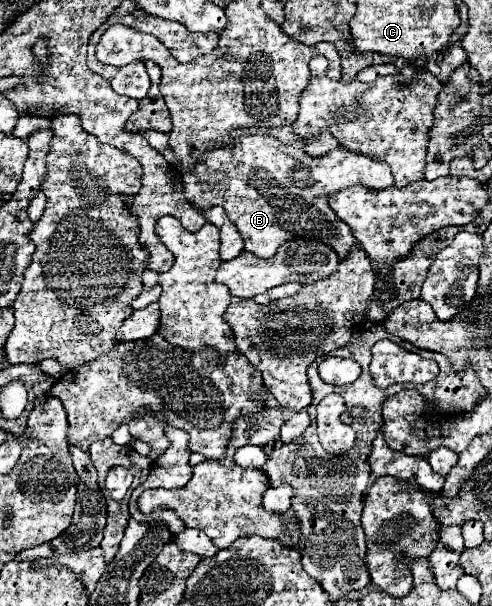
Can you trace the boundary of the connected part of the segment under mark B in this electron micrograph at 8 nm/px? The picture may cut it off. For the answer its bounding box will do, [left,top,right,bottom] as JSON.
[182,133,394,259]

